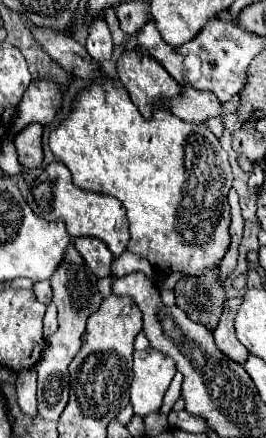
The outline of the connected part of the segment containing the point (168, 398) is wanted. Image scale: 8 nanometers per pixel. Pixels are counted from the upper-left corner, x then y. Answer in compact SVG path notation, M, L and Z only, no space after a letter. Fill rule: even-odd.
M177 373L177 375L173 377L173 381L171 381L171 385L169 385L169 389L167 389L167 393L165 393L162 406L159 410L161 413L170 413L173 403L179 399L179 395L181 395L181 381L183 381L183 375Z

